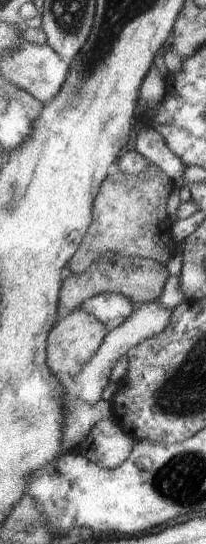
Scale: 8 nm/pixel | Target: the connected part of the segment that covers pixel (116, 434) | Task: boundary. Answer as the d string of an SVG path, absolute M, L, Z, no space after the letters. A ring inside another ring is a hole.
M105 419L92 426L77 451L100 467L116 469L130 457L136 442L115 419Z

